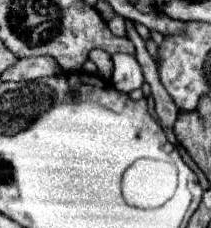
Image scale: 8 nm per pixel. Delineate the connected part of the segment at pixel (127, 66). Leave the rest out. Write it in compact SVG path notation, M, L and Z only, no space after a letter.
M115 54L113 56L113 76L111 76L111 84L119 90L129 94L135 88L141 88L143 84L143 72L141 66L137 64L135 56L129 54Z

